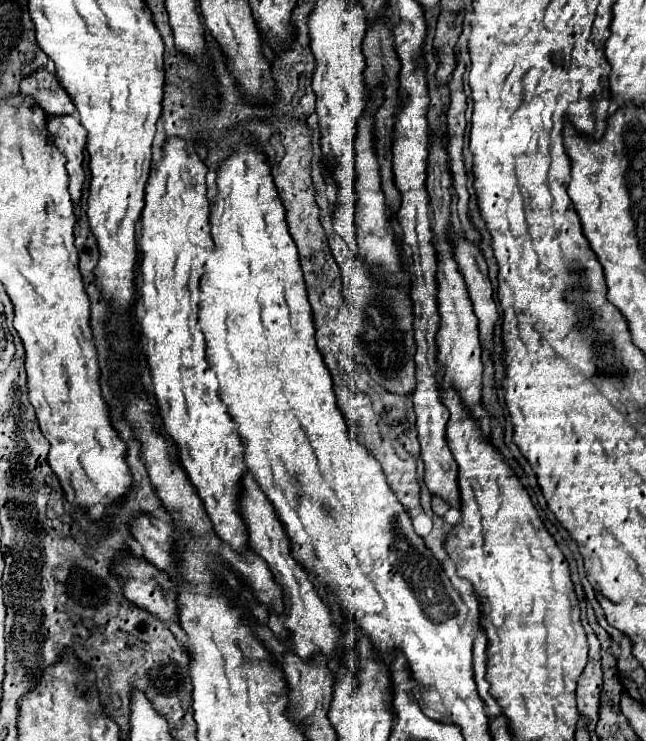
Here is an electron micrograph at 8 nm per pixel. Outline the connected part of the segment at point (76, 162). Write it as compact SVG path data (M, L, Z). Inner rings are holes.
M73 114L51 116L47 120L47 128L49 128L51 136L55 138L57 148L67 158L69 192L71 192L73 202L77 206L79 198L81 198L81 186L83 186L83 180L85 180L85 172L83 172L83 146L85 146L87 132L85 132L81 122Z

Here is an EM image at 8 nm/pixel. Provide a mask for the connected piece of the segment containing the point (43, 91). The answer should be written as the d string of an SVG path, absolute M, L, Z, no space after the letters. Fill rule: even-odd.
M39 68L33 74L25 76L21 80L21 94L31 94L47 112L47 116L75 112L69 94L65 94L65 88L61 88L61 82L57 80L55 72L47 68Z

